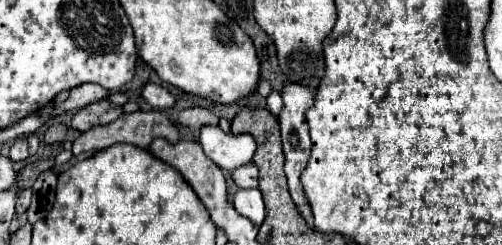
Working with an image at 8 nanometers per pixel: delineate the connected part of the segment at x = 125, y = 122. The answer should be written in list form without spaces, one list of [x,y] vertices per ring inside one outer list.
[[[138,111],[138,113],[126,113],[122,117],[118,117],[114,123],[108,123],[108,125],[100,125],[100,127],[94,127],[86,133],[82,133],[76,141],[74,141],[74,149],[72,153],[74,155],[80,155],[84,151],[102,151],[102,149],[108,149],[110,145],[116,145],[116,143],[130,143],[130,145],[136,145],[140,149],[148,149],[150,141],[154,137],[162,137],[166,139],[168,143],[176,143],[178,141],[178,129],[170,123],[168,115],[164,111]]]

